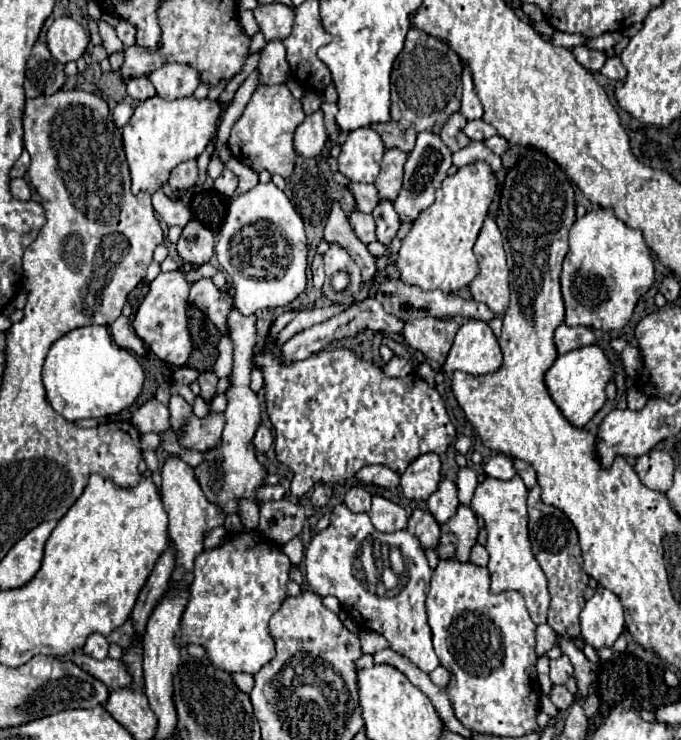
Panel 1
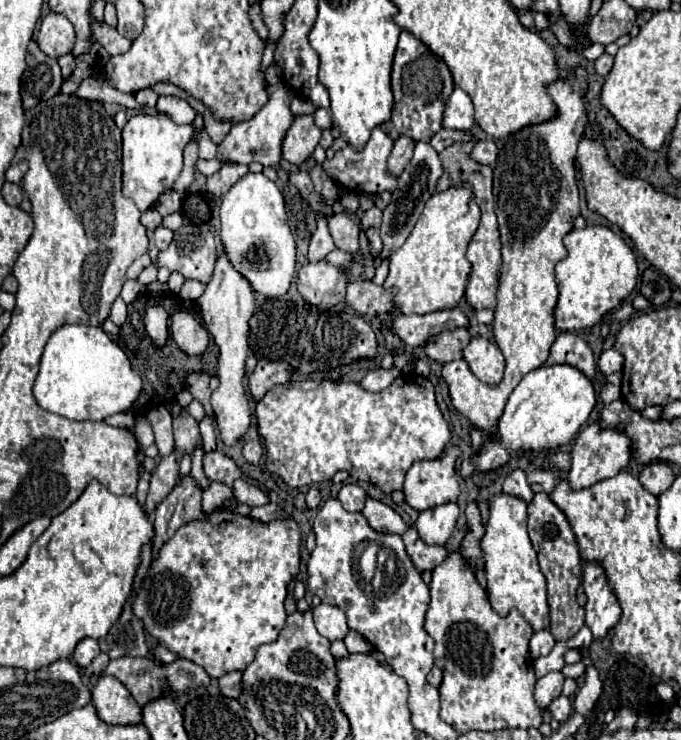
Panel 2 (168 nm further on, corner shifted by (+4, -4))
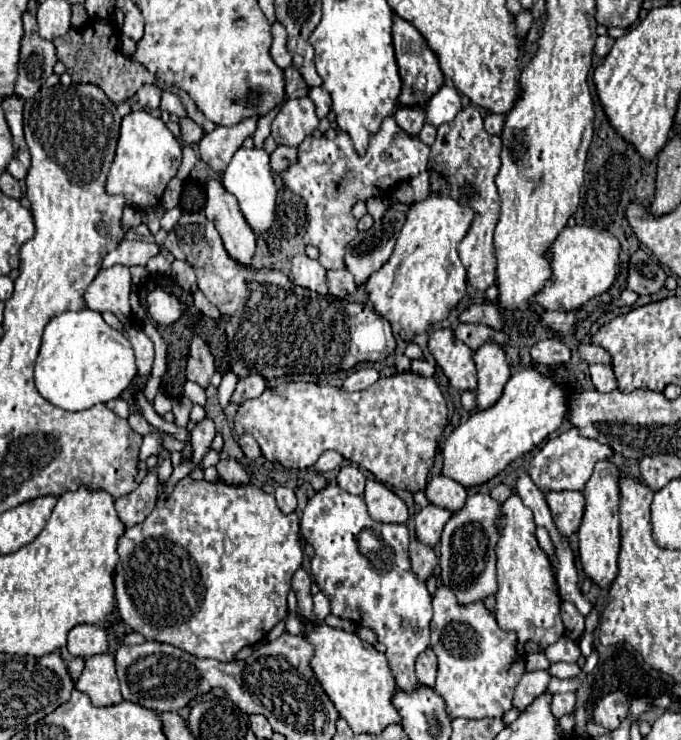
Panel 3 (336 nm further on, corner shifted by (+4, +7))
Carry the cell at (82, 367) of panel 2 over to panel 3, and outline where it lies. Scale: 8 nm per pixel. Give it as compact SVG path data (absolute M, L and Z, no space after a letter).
M82 309L82 311L66 311L62 315L56 315L46 327L40 343L40 353L34 363L34 383L36 389L44 399L48 399L52 405L66 409L66 411L82 411L90 409L98 403L108 403L110 399L116 399L134 379L138 373L134 351L130 341L116 329L112 329L98 311Z

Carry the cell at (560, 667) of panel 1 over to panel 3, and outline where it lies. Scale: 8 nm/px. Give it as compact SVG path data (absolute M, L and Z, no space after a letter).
M532 671L532 673L526 673L520 683L516 685L516 691L514 691L514 699L512 699L512 705L516 711L522 711L526 709L534 697L538 697L540 693L546 691L548 687L548 681L550 681L550 675L546 671Z

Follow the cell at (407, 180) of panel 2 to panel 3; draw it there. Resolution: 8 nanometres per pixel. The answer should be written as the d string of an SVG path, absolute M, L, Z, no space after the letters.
M392 205L382 217L382 229L368 229L346 245L344 267L354 275L356 285L362 285L390 259L406 211L406 205Z

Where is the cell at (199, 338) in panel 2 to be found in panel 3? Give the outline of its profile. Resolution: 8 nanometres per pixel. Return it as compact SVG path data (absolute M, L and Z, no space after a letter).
M194 337L190 343L188 361L186 361L186 379L202 387L208 387L214 371L216 371L216 363L210 347L200 337Z

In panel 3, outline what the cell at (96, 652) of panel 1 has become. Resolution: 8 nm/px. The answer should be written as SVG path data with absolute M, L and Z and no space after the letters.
M76 625L68 633L68 651L74 657L88 659L98 653L108 651L108 637L106 631L98 625Z

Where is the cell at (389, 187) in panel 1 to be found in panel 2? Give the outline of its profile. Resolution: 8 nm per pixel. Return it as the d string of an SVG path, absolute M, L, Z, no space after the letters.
M400 136L396 142L394 142L394 148L392 148L392 154L388 158L388 174L392 176L400 176L402 170L406 168L406 164L410 162L412 158L412 150L414 150L414 140L412 138L406 138L406 136Z

